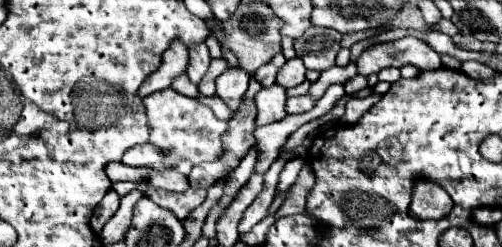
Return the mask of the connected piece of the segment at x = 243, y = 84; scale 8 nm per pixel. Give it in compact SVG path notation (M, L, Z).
M228 67L228 71L224 71L218 79L216 79L216 95L232 109L236 111L238 105L242 103L242 95L248 89L248 81L250 75L242 69L234 69Z

